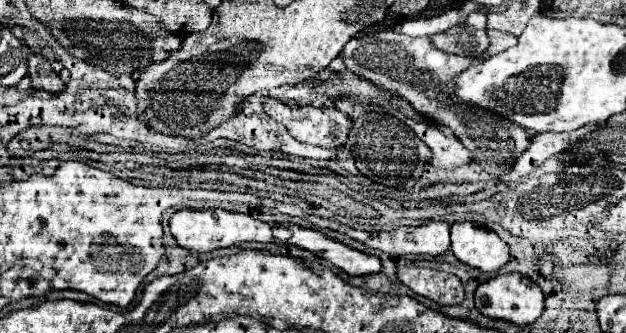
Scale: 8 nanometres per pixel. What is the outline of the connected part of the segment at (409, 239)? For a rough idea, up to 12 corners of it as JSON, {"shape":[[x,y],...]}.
{"shape":[[309,215],[319,229],[391,255],[439,257],[449,251],[449,225],[429,221],[373,235]]}

